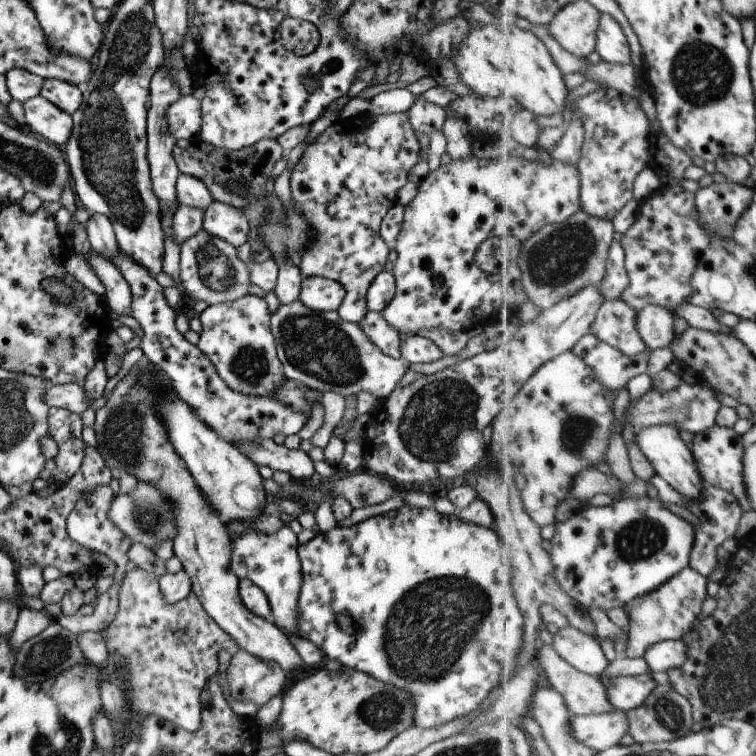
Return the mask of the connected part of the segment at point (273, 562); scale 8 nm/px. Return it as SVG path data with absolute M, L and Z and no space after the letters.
M286 524L274 534L246 531L232 542L230 568L239 579L248 578L260 587L271 604L271 622L288 638L298 635L298 596L302 586L302 564L297 553L298 537Z

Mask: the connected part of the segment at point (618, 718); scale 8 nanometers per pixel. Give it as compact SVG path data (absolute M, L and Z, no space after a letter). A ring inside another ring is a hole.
M627 711L612 714L574 715L572 713L574 738L593 748L598 753L620 745L630 733L630 718Z

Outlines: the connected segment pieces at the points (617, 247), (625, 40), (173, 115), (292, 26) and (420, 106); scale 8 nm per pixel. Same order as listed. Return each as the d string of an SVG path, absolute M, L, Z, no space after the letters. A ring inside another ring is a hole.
M614 240L609 255L608 274L601 286L606 301L622 298L632 282L627 269L627 252L622 241Z
M602 13L602 28L598 32L598 50L602 60L612 64L633 64L633 50L625 28L611 13Z
M192 95L178 98L166 113L168 130L177 140L194 141L202 126L202 106Z
M284 18L278 30L284 48L298 56L314 52L319 44L319 30L311 22L298 18Z
M420 95L414 100L412 108L408 110L407 117L417 137L420 134L429 135L440 130L447 118L444 108L427 100L422 100Z

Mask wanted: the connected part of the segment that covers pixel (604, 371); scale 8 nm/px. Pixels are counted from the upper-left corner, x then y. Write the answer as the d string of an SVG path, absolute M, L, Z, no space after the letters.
M590 333L582 338L573 351L594 366L600 382L615 396L615 393L619 393L622 388L626 389L636 376L648 373L652 350L648 348L644 354L628 356L619 348L598 338L596 334Z

